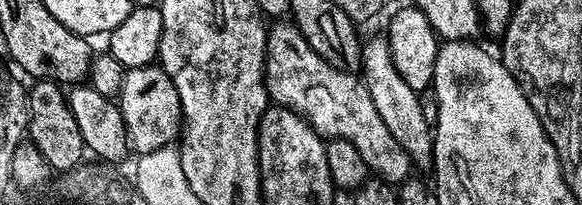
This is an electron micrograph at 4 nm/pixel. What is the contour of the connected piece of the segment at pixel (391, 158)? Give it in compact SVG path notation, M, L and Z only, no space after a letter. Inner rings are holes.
M278 23L266 35L265 83L269 100L298 113L323 139L347 140L356 147L367 170L387 183L401 183L411 176L409 155L388 135L361 76L328 64L304 39L293 23Z

